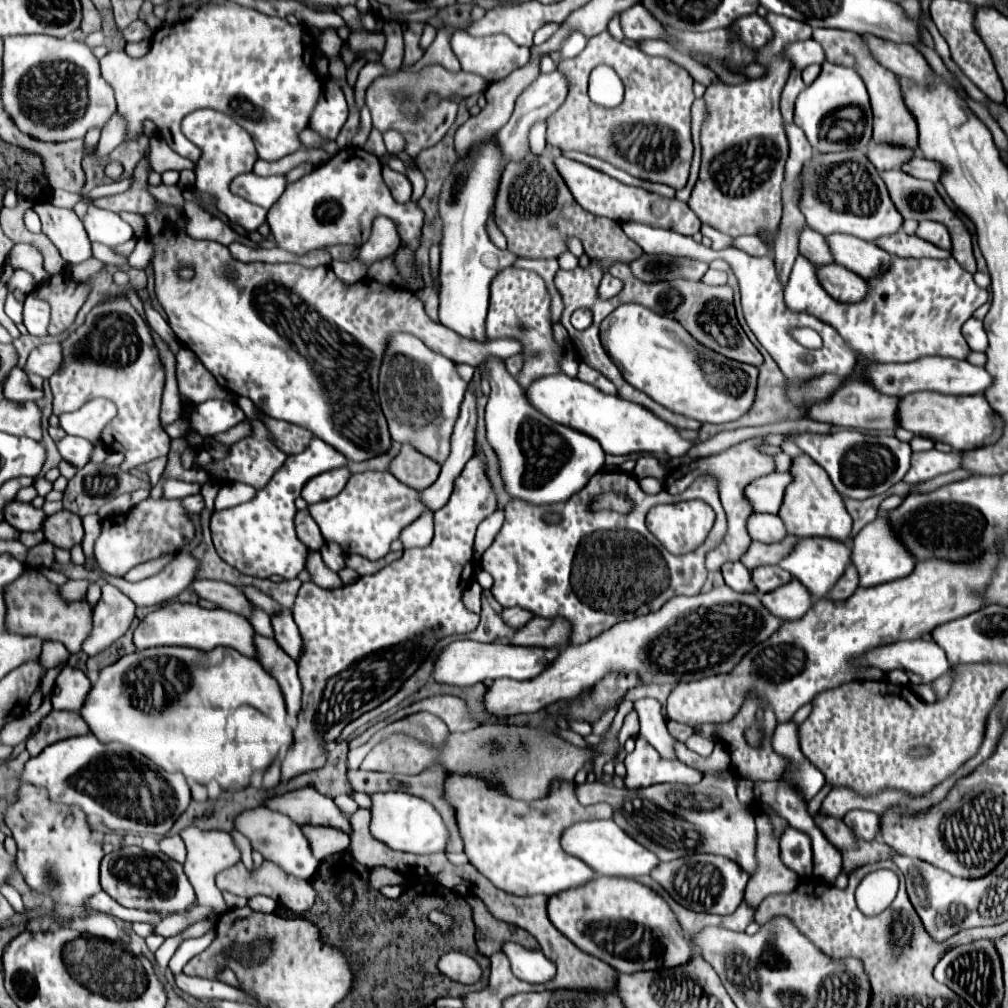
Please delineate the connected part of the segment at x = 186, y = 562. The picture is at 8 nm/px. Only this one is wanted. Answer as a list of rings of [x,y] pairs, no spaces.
[[[179,551],[173,561],[169,561],[159,573],[139,581],[139,583],[129,583],[123,577],[111,577],[103,575],[103,579],[115,579],[113,583],[133,599],[137,607],[143,605],[161,605],[173,597],[177,597],[183,589],[191,585],[199,571],[199,561],[187,553]]]

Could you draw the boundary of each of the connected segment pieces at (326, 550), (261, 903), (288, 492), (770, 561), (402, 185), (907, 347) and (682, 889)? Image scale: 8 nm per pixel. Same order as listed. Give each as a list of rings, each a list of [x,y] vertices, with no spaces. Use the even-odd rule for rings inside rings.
[[[325,543],[325,547],[321,549],[321,555],[323,555],[325,565],[331,571],[339,571],[339,569],[345,567],[345,559],[343,559],[343,553],[341,553],[337,543]]]
[[[253,895],[249,897],[247,905],[253,909],[253,911],[261,911],[261,913],[273,913],[278,904],[275,900],[265,895]]]
[[[313,437],[313,441],[303,453],[287,457],[283,467],[273,475],[273,479],[261,491],[257,491],[255,499],[213,513],[211,535],[219,557],[245,575],[279,575],[283,579],[295,579],[305,569],[305,559],[309,553],[309,549],[295,535],[295,499],[311,477],[345,465],[347,459],[343,457],[343,453],[339,453],[319,437]]]
[[[787,535],[783,541],[769,543],[769,545],[753,541],[749,551],[745,553],[745,557],[741,557],[741,563],[747,569],[755,569],[755,567],[761,567],[761,565],[777,565],[783,557],[787,557],[793,551],[797,541],[799,539],[793,537],[793,535]]]
[[[383,167],[383,179],[391,189],[391,195],[397,203],[407,203],[411,199],[411,183],[403,173],[397,173],[389,167]]]
[[[799,255],[785,287],[785,303],[793,311],[805,311],[829,323],[857,355],[857,361],[907,363],[925,355],[965,359],[971,353],[961,327],[989,299],[989,293],[977,287],[973,275],[953,257],[943,261],[891,257],[889,269],[867,285],[869,291],[859,303],[835,301],[817,285],[815,265]]]
[[[693,853],[681,859],[673,859],[667,863],[659,863],[651,877],[683,907],[697,911],[697,913],[715,913],[715,915],[729,915],[733,913],[739,903],[743,901],[745,885],[749,875],[731,859],[711,853]]]

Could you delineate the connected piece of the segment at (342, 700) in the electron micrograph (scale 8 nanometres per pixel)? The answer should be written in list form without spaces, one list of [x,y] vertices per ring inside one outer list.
[[[475,445],[475,453],[457,477],[447,505],[435,511],[435,537],[427,547],[405,549],[399,561],[393,561],[389,567],[383,567],[373,575],[359,577],[353,585],[343,585],[333,591],[321,589],[315,583],[301,585],[291,611],[303,639],[303,653],[297,659],[303,701],[297,715],[297,727],[293,729],[293,743],[283,757],[283,781],[311,769],[321,769],[327,759],[327,737],[337,737],[349,721],[355,721],[361,713],[367,713],[393,697],[441,637],[475,631],[479,619],[465,609],[461,593],[467,589],[473,573],[473,539],[477,525],[495,509],[497,497],[485,473],[485,457]]]

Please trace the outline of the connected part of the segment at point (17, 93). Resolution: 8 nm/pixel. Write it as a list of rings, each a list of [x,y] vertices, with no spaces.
[[[15,35],[3,41],[1,103],[21,133],[39,141],[61,143],[83,139],[91,127],[105,127],[115,113],[113,89],[101,77],[99,61],[83,41],[49,35]]]

